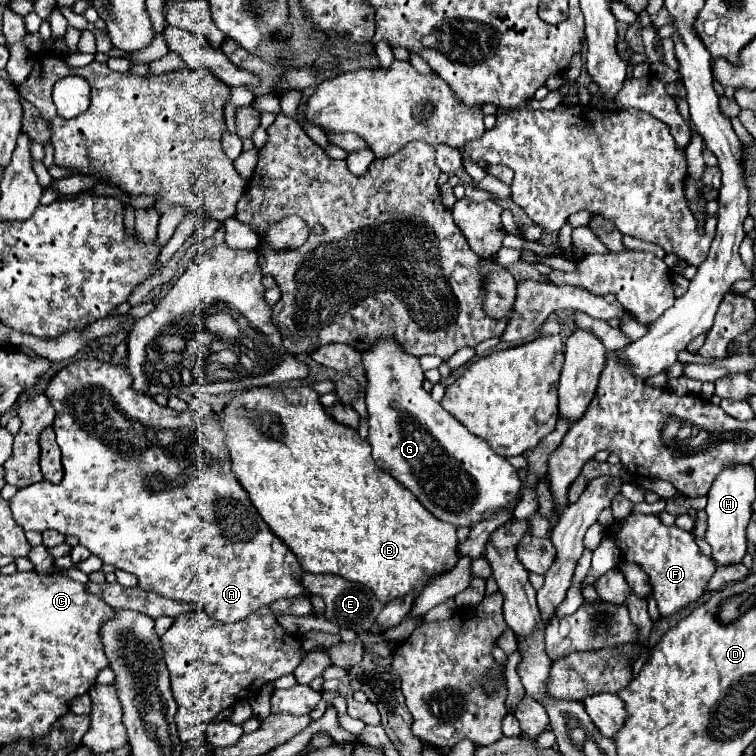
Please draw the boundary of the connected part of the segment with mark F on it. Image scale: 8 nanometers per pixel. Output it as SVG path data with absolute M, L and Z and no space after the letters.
M630 512L630 516L608 528L608 536L614 540L622 562L634 562L650 576L652 594L662 616L672 616L680 608L694 604L704 594L710 576L716 572L714 560L700 552L690 532L680 530L678 526L664 526L658 516Z

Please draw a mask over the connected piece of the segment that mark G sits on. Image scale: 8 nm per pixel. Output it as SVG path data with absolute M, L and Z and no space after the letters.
M384 336L374 348L362 352L362 366L368 380L366 410L372 458L378 468L408 488L430 514L454 526L474 526L518 500L516 468L432 400L422 388L426 378L416 356L402 352L396 340Z

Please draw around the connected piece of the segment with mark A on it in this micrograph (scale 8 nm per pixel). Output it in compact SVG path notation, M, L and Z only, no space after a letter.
M90 358L76 360L70 366L62 368L58 374L52 376L44 394L48 396L50 404L56 410L56 418L54 418L52 428L56 432L56 442L62 450L64 478L60 484L50 484L48 480L42 480L38 484L30 484L30 486L20 488L16 492L16 496L10 500L12 514L14 514L14 520L24 530L44 532L44 530L52 528L52 530L58 530L62 534L76 536L80 540L80 544L86 546L92 554L96 554L104 564L112 564L120 570L132 572L138 578L138 588L144 588L144 592L150 590L150 592L156 592L156 594L172 598L172 600L196 604L212 620L224 622L224 624L238 622L262 606L270 606L274 600L294 598L294 596L304 594L304 588L300 584L300 578L304 572L302 572L296 556L290 552L290 548L278 536L272 534L268 524L256 512L252 500L248 498L248 492L238 484L236 476L230 472L230 452L226 452L226 442L224 442L222 430L218 428L218 412L210 412L208 418L204 418L192 410L174 412L168 406L158 406L152 400L152 396L148 396L144 392L134 392L132 376L124 364L116 366L116 364L100 362L94 358L92 360Z

